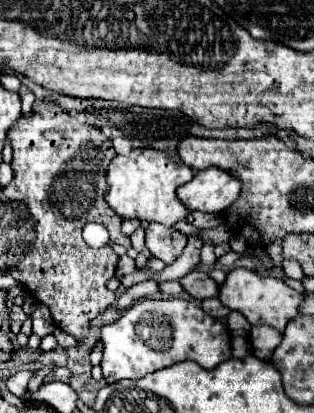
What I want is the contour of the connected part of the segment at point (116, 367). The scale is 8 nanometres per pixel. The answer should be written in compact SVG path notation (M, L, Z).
M178 298L134 302L134 306L126 308L116 322L102 326L100 338L104 342L100 366L108 384L114 384L122 378L136 380L182 360L194 360L206 370L212 370L232 356L228 328L204 314L204 310L194 302Z

